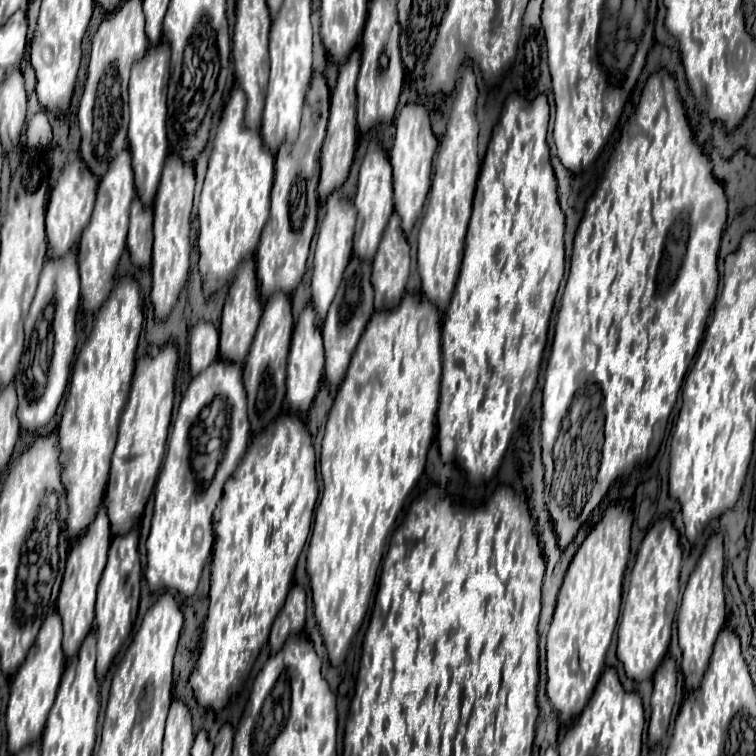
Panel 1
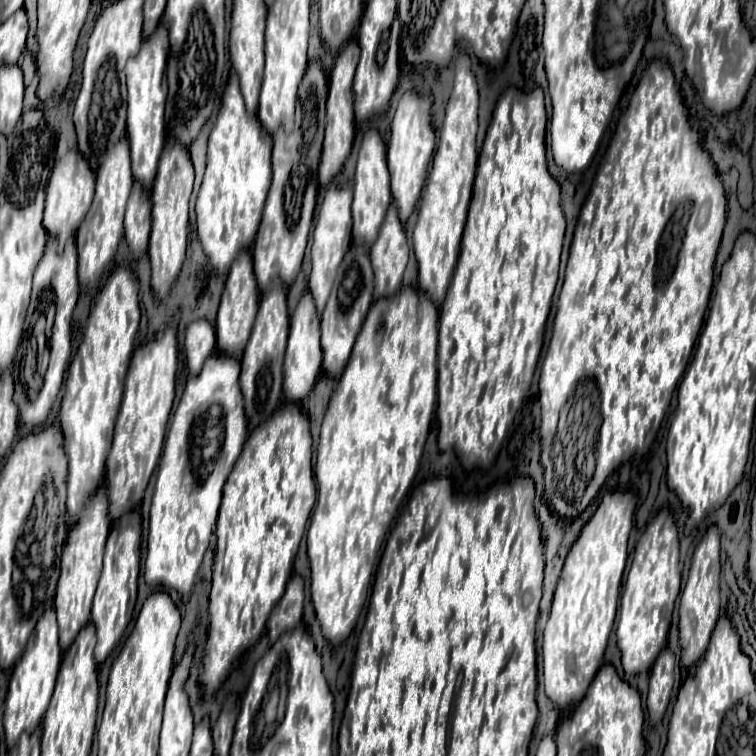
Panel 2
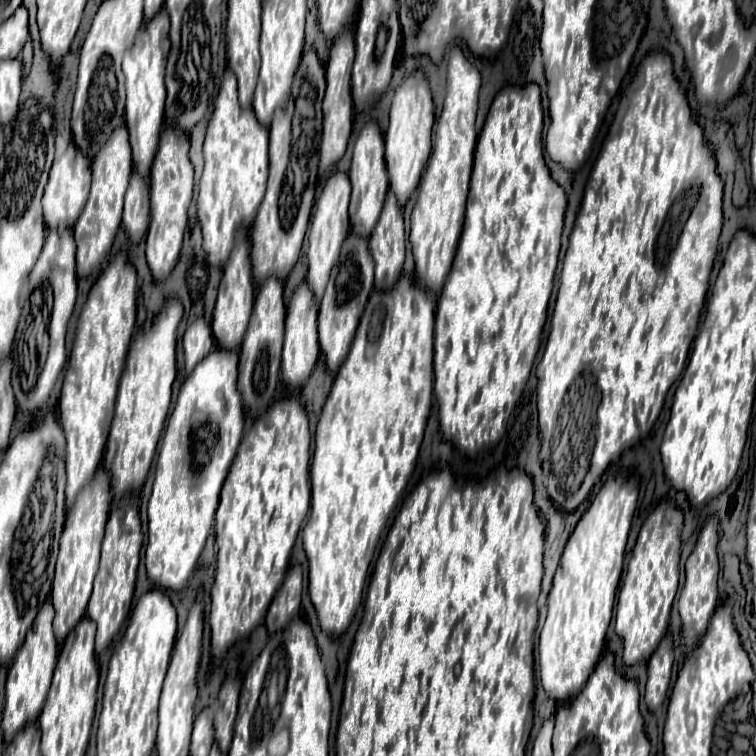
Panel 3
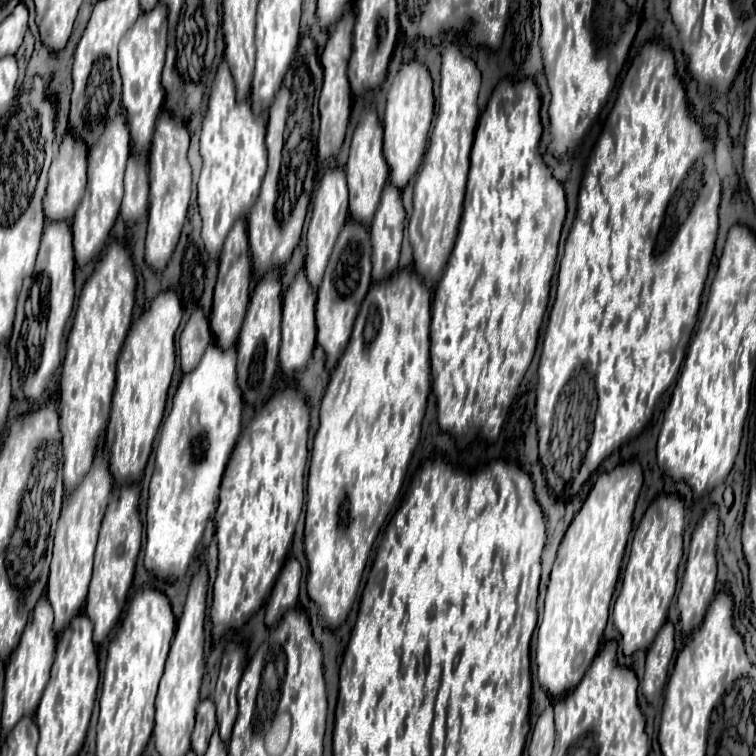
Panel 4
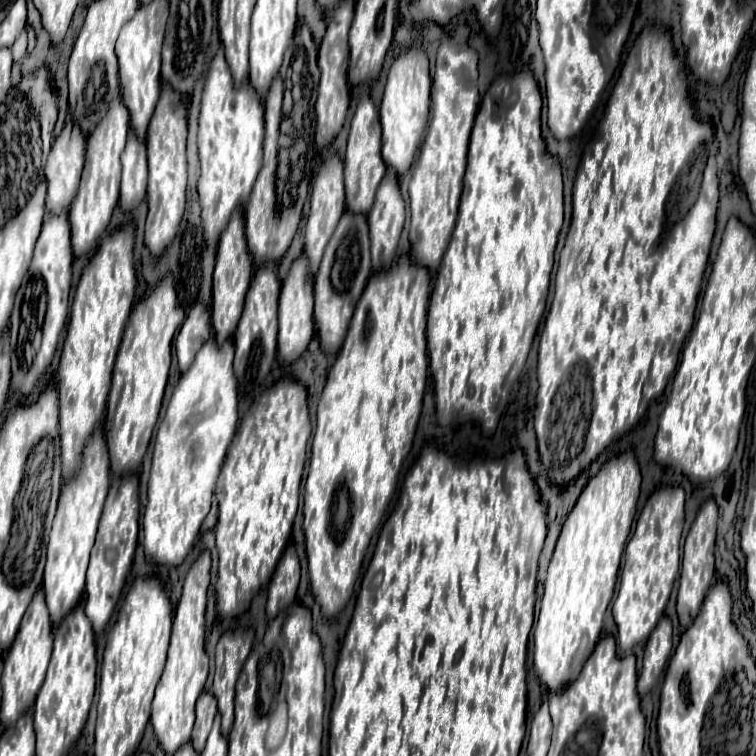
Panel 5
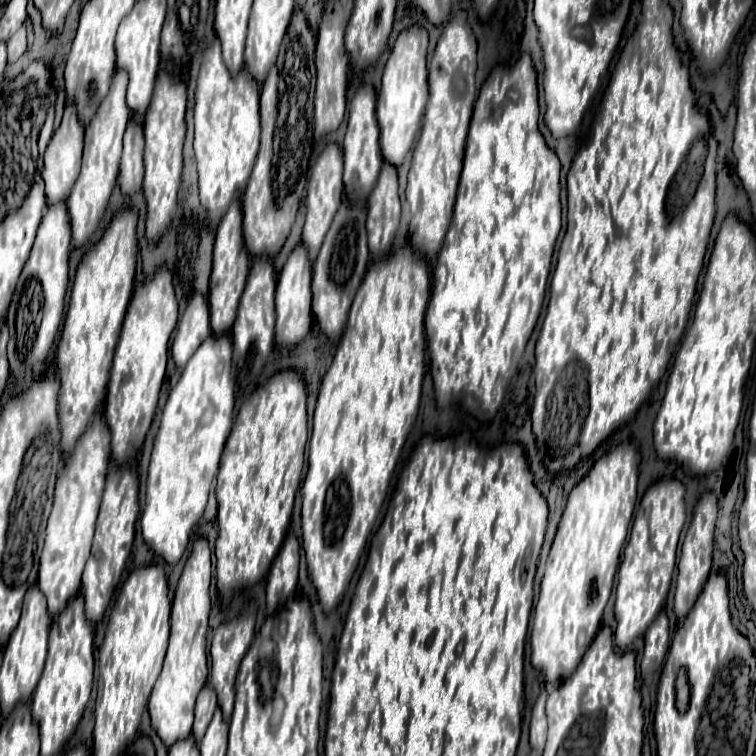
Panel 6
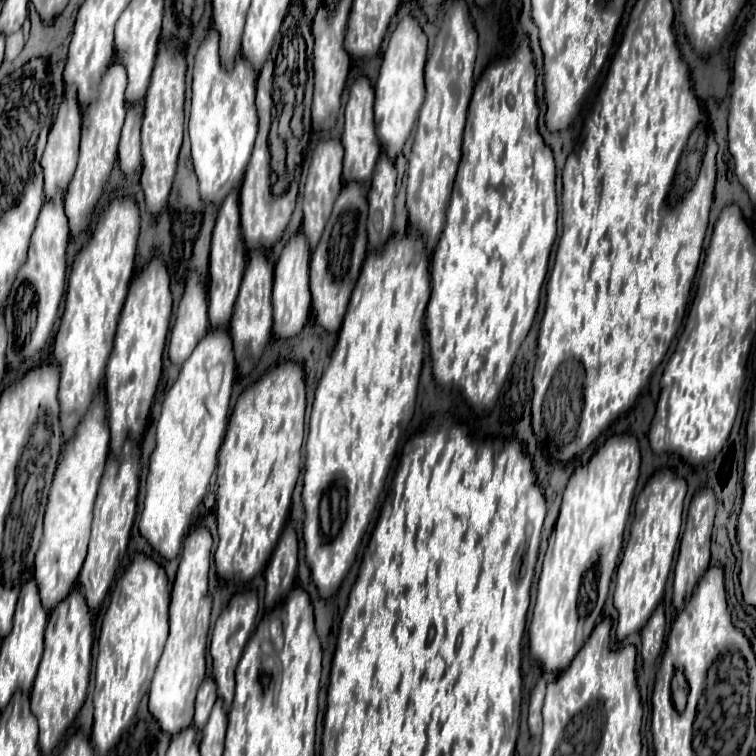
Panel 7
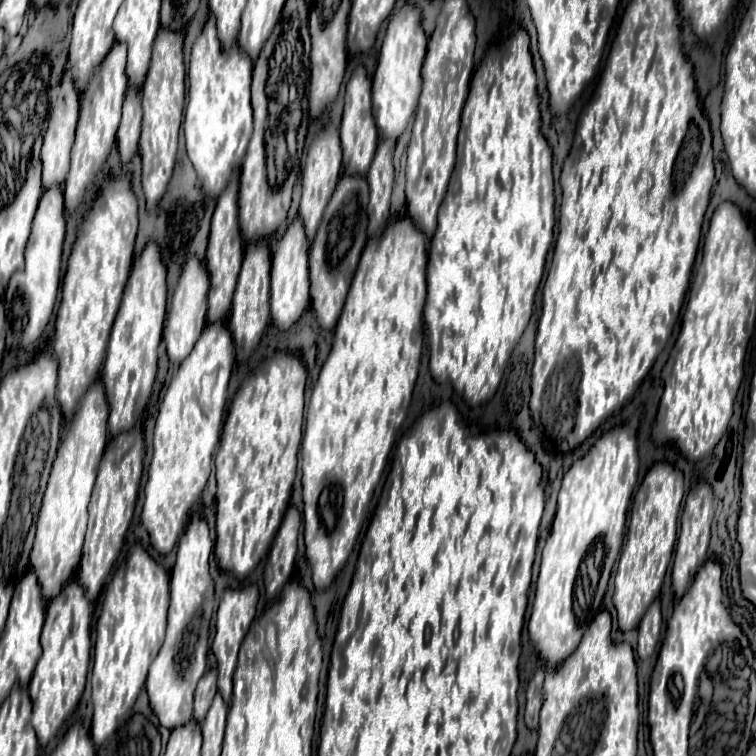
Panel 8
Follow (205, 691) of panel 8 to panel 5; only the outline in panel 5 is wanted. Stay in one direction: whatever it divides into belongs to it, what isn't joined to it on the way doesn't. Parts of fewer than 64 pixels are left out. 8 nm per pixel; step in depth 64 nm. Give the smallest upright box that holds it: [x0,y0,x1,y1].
[192,692,216,752]

